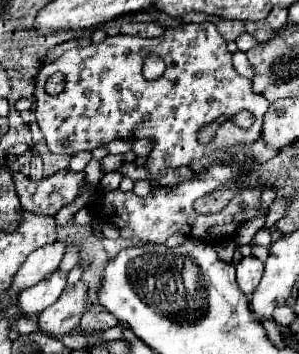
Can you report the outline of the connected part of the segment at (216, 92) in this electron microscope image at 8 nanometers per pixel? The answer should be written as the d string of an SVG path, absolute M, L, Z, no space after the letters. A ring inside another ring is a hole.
M187 23L175 29L165 29L165 33L155 39L125 37L125 35L105 37L101 43L69 49L55 61L45 63L39 75L35 77L35 81L37 81L35 83L35 117L37 117L41 131L45 133L45 143L51 153L73 155L79 151L93 151L101 143L107 143L113 139L151 139L153 149L145 163L145 169L151 175L147 179L151 183L151 189L159 187L157 179L167 169L189 167L191 163L203 157L209 157L217 149L231 151L243 145L249 147L253 141L261 137L263 117L269 109L269 101L251 89L253 83L237 75L237 71L233 71L233 55L227 51L227 43L217 31L217 27L213 27L213 23ZM149 55L157 55L165 61L165 73L155 81L147 81L141 73L145 57ZM55 71L61 71L65 75L65 89L59 95L49 95L45 91L45 81ZM243 109L249 109L255 115L255 123L249 129L239 129L237 125L231 123L231 117ZM217 117L225 117L225 121L217 129L213 143L199 145L197 131L205 123L215 121Z

